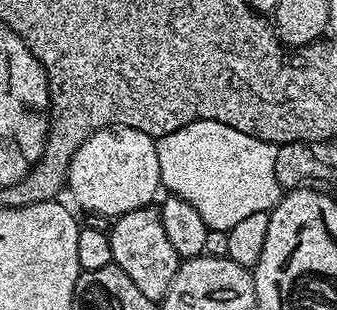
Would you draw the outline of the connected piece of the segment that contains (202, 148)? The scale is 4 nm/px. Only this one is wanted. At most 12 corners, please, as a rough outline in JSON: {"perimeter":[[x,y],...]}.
{"perimeter":[[220,121],[158,138],[162,188],[226,231],[274,209],[276,146]]}

